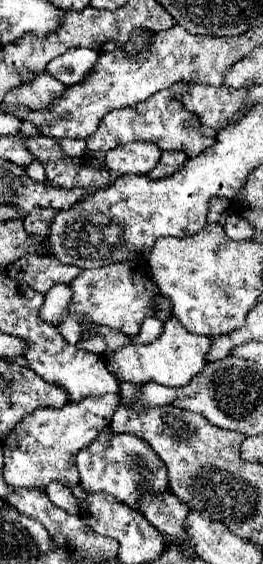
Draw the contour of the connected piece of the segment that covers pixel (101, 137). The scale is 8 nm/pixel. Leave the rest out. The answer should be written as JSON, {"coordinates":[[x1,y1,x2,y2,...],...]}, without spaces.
{"coordinates":[[180,80,166,90,156,92,154,96,150,96,144,102,138,102,134,106,128,108,120,108,120,110,112,110,108,112,102,120,98,130,86,138,88,150,102,150,108,152,116,146,140,140,140,142,152,142,154,146,158,146,164,152,184,152,188,158,196,158,200,156,206,148,210,148,214,144,214,140,202,136,202,128,198,124,198,116,192,116,192,112,188,112,182,102,176,98,185,94,189,90,192,82]]}

